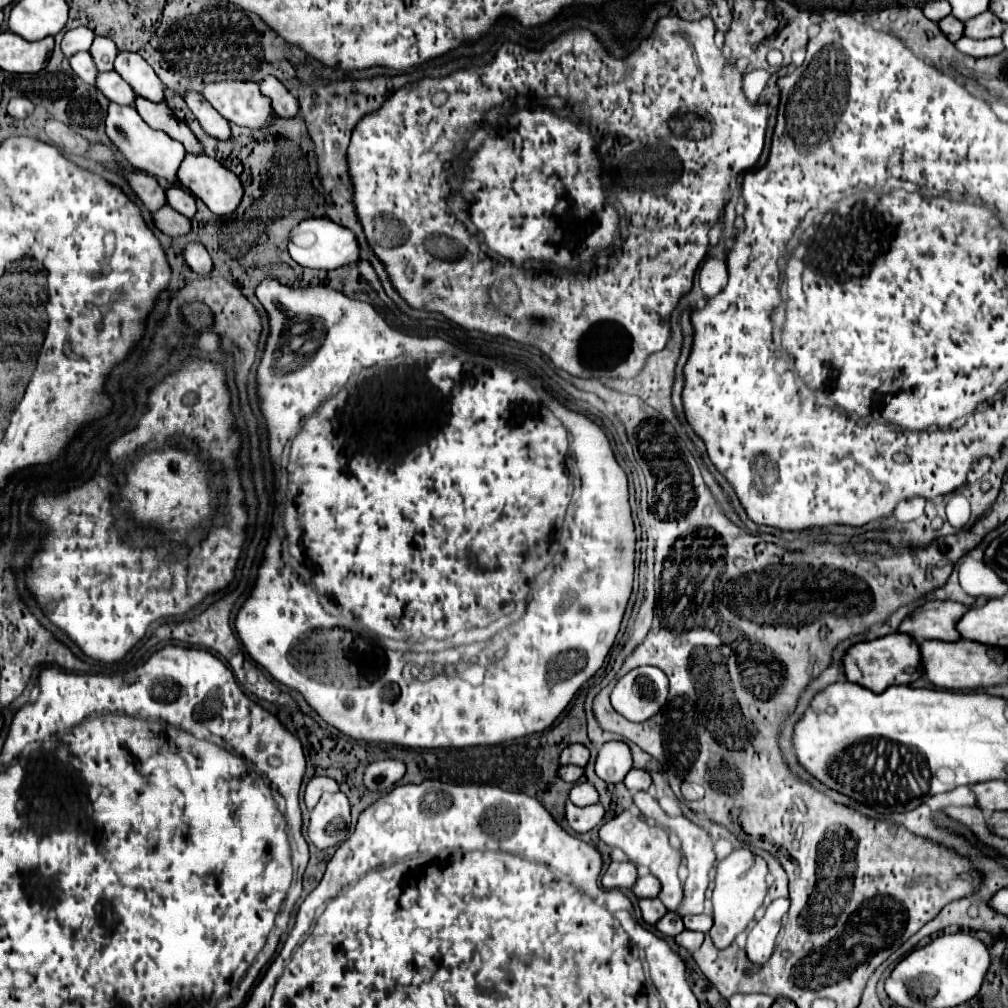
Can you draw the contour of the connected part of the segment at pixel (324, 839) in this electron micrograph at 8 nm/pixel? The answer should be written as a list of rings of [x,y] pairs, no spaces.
[[[344,793],[322,795],[318,805],[310,811],[308,839],[316,849],[330,849],[346,841],[350,827],[350,803]]]

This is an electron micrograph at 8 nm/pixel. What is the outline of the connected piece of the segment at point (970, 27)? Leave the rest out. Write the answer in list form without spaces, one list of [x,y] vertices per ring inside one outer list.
[[[984,11],[968,21],[964,21],[964,35],[972,39],[988,39],[988,37],[1000,37],[1002,35],[1002,21],[992,15],[990,11]]]

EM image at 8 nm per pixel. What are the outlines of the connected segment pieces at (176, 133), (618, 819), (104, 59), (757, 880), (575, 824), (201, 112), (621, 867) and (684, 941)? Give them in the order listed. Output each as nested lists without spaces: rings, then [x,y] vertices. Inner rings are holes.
[[[136,97],[134,107],[144,121],[148,121],[154,129],[160,129],[168,133],[172,139],[180,141],[188,153],[194,153],[194,155],[202,153],[202,147],[194,137],[194,133],[188,129],[188,125],[180,123],[164,103],[148,103],[146,99]]]
[[[622,811],[620,815],[616,815],[614,819],[610,819],[608,823],[604,823],[600,827],[600,839],[610,847],[622,849],[628,855],[628,861],[632,861],[634,865],[646,865],[650,869],[650,873],[654,877],[658,877],[660,883],[662,883],[662,891],[658,895],[658,899],[664,903],[664,907],[668,911],[678,911],[682,897],[684,897],[684,889],[682,889],[682,883],[678,879],[680,851],[670,847],[666,831],[662,831],[660,827],[648,825],[646,821],[632,815],[630,811]]]
[[[96,37],[90,47],[90,55],[92,55],[98,71],[110,71],[110,69],[114,69],[112,63],[116,59],[116,45],[108,37]]]
[[[742,847],[732,851],[726,859],[718,861],[718,869],[716,869],[716,881],[714,881],[714,891],[712,891],[712,905],[714,905],[714,925],[708,931],[708,935],[712,937],[714,945],[718,949],[728,947],[734,937],[738,933],[742,933],[748,923],[754,919],[758,907],[764,901],[766,895],[766,861],[758,855],[754,855],[750,849]]]
[[[570,799],[566,801],[566,819],[576,833],[588,833],[602,821],[602,817],[604,817],[604,807],[600,803],[588,807],[576,807]]]
[[[186,91],[184,93],[184,101],[190,107],[190,111],[196,115],[196,119],[200,121],[202,129],[216,137],[216,139],[228,139],[230,137],[230,125],[224,117],[218,115],[218,111],[196,91]]]
[[[612,861],[602,877],[602,887],[606,889],[630,889],[636,883],[636,867],[632,863]]]
[[[682,931],[680,935],[676,935],[676,943],[688,951],[694,951],[702,945],[704,941],[704,935],[702,933],[696,933],[696,931]]]

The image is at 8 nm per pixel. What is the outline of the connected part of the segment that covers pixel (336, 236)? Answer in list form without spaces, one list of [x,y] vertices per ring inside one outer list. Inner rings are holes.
[[[308,217],[308,219],[302,219],[290,231],[288,253],[302,267],[332,271],[332,269],[352,265],[354,261],[358,261],[358,243],[356,243],[354,233],[348,231],[346,227],[336,225],[334,221],[330,221],[326,217]]]

